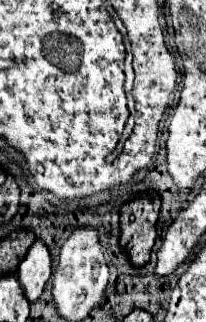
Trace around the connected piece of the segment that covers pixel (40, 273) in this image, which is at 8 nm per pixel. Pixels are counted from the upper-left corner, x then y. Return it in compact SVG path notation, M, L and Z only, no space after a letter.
M36 240L30 246L26 258L20 262L20 268L18 268L18 280L22 284L26 300L30 304L42 296L50 274L52 274L50 252L40 240Z

